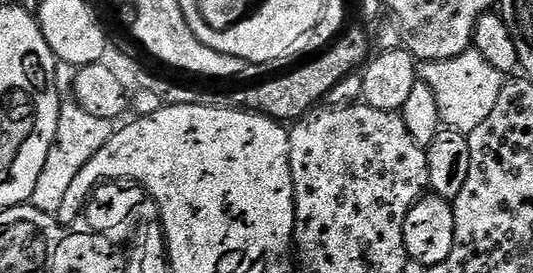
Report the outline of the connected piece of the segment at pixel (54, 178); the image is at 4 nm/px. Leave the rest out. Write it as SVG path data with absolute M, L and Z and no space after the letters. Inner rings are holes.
M63 100L59 104L57 120L57 136L51 146L49 156L45 160L45 168L41 168L41 177L37 179L37 188L33 188L30 205L36 206L41 212L58 216L61 204L69 193L69 188L77 180L77 174L105 148L113 133L112 119L93 116L93 112L85 112L81 104L74 100Z

